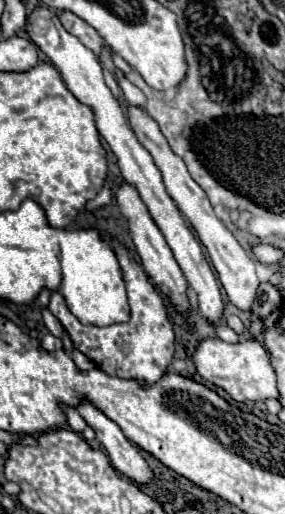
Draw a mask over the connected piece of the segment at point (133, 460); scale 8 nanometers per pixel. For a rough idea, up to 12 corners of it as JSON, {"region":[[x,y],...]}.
{"region":[[82,400],[76,410],[108,450],[112,466],[134,484],[154,472],[118,424]]}

